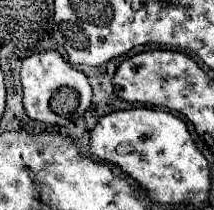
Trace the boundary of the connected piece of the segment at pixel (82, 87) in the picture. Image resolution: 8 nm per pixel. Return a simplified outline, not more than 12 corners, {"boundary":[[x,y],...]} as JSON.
{"boundary":[[56,51],[22,61],[28,117],[66,125],[92,101],[88,77]]}

